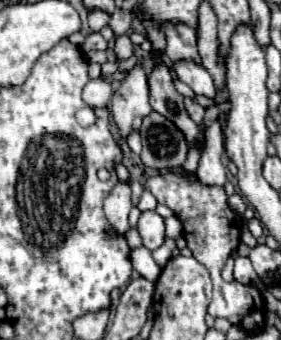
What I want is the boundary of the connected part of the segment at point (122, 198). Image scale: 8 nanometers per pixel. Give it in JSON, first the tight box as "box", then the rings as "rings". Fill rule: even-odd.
{"box":[104,181,134,235],"rings":[[[128,181],[118,183],[104,201],[104,213],[110,221],[110,225],[114,225],[114,229],[122,235],[126,235],[126,231],[130,229],[128,213],[132,207],[134,207],[132,205],[132,189],[130,189]]]}

